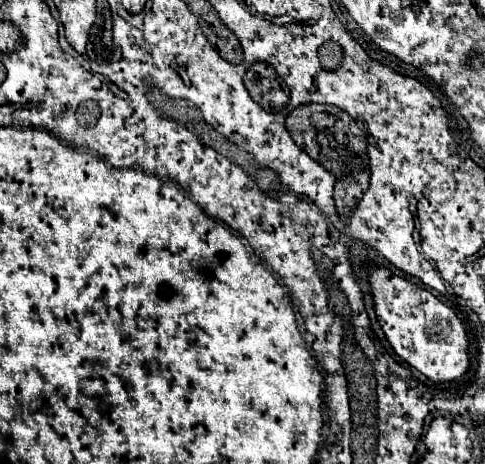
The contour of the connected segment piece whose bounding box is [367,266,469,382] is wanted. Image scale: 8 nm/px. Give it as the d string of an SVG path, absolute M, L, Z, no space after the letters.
M369 266L367 280L375 304L377 322L381 324L385 338L397 356L437 382L457 380L467 372L467 334L461 320L451 308L447 308L439 298L435 298L429 290L417 286L415 282L393 276L387 268Z

